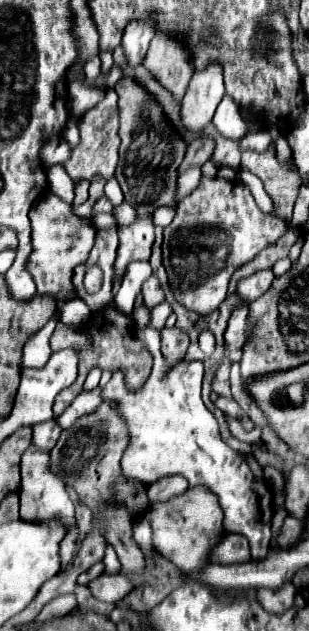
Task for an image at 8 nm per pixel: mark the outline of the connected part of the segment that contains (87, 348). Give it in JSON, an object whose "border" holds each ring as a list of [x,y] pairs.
{"border":[[[102,309],[102,311],[94,313],[92,333],[90,331],[86,331],[86,333],[74,331],[74,329],[68,329],[66,325],[58,323],[52,337],[50,337],[50,349],[58,351],[64,347],[78,347],[80,349],[80,365],[78,365],[78,379],[74,381],[74,385],[66,387],[62,393],[58,393],[58,397],[54,401],[54,419],[58,419],[64,413],[64,409],[82,393],[82,385],[84,385],[84,379],[90,369],[102,367],[102,370],[112,373],[116,369],[122,369],[126,373],[126,383],[132,389],[142,387],[142,383],[146,381],[146,377],[150,375],[150,369],[152,369],[152,357],[146,351],[146,347],[138,339],[134,339],[134,329],[130,327],[130,319],[116,309]]]}

